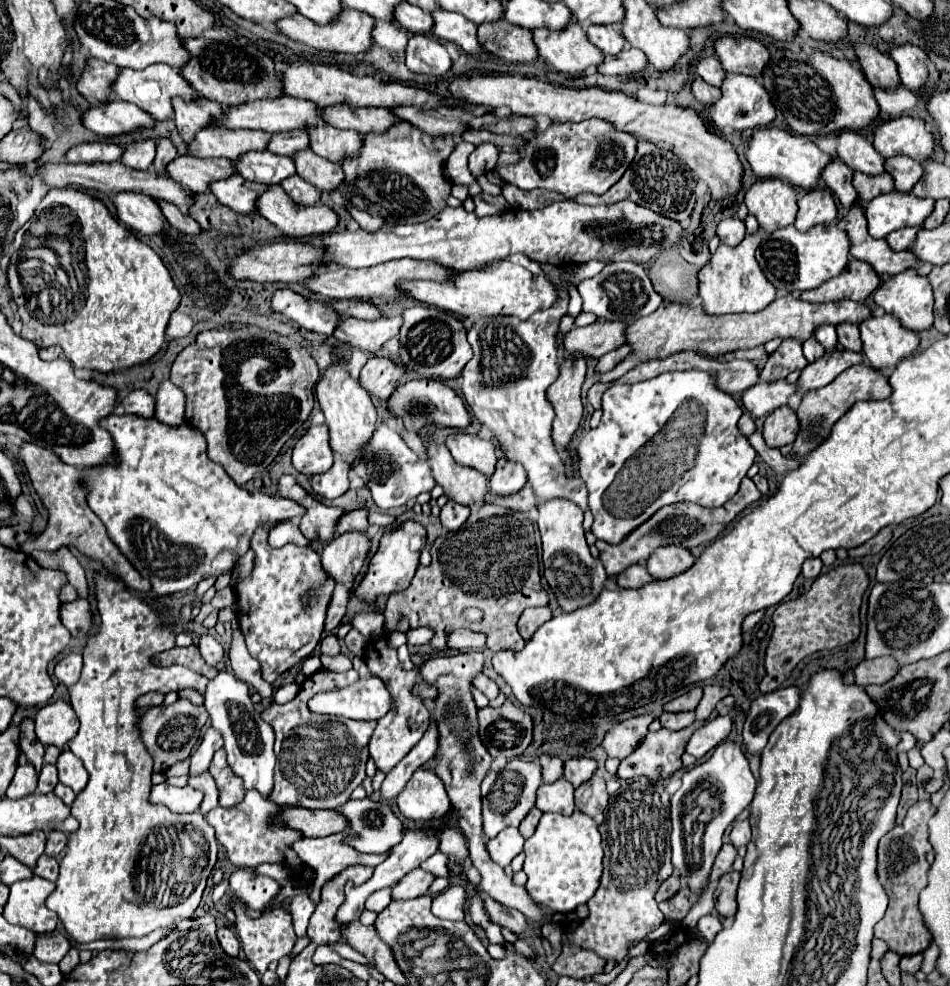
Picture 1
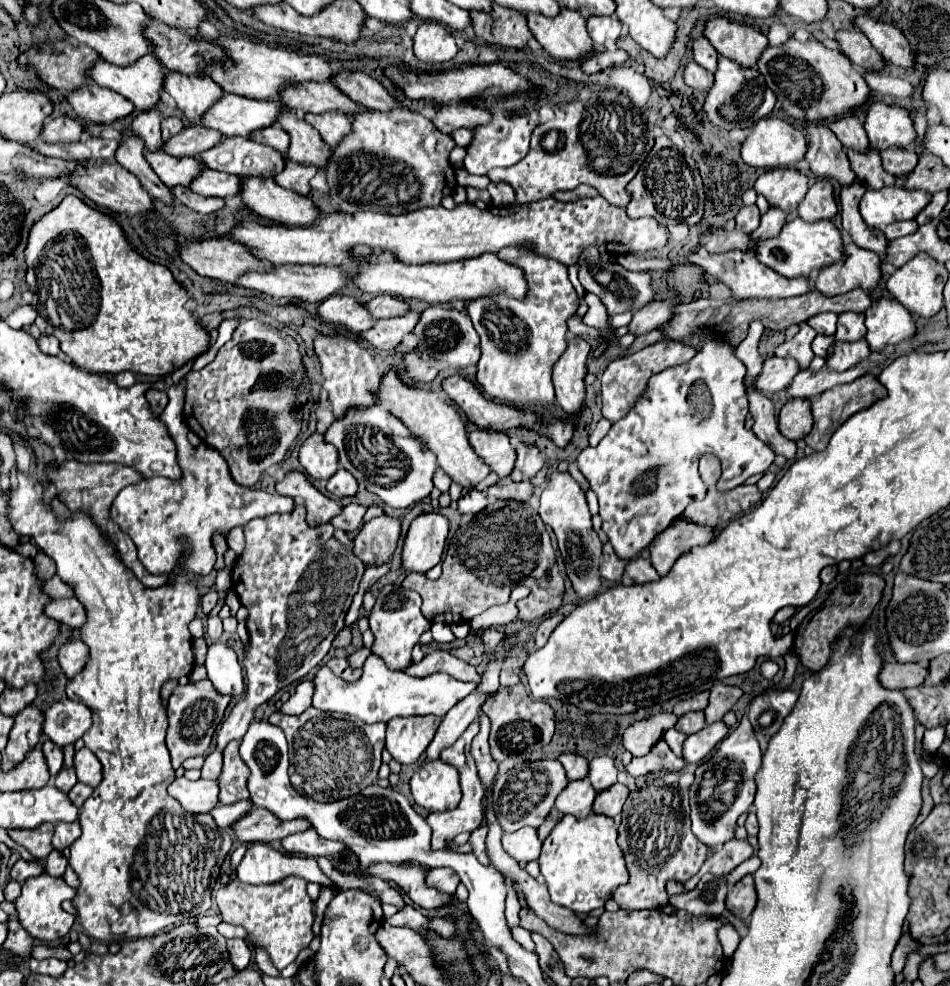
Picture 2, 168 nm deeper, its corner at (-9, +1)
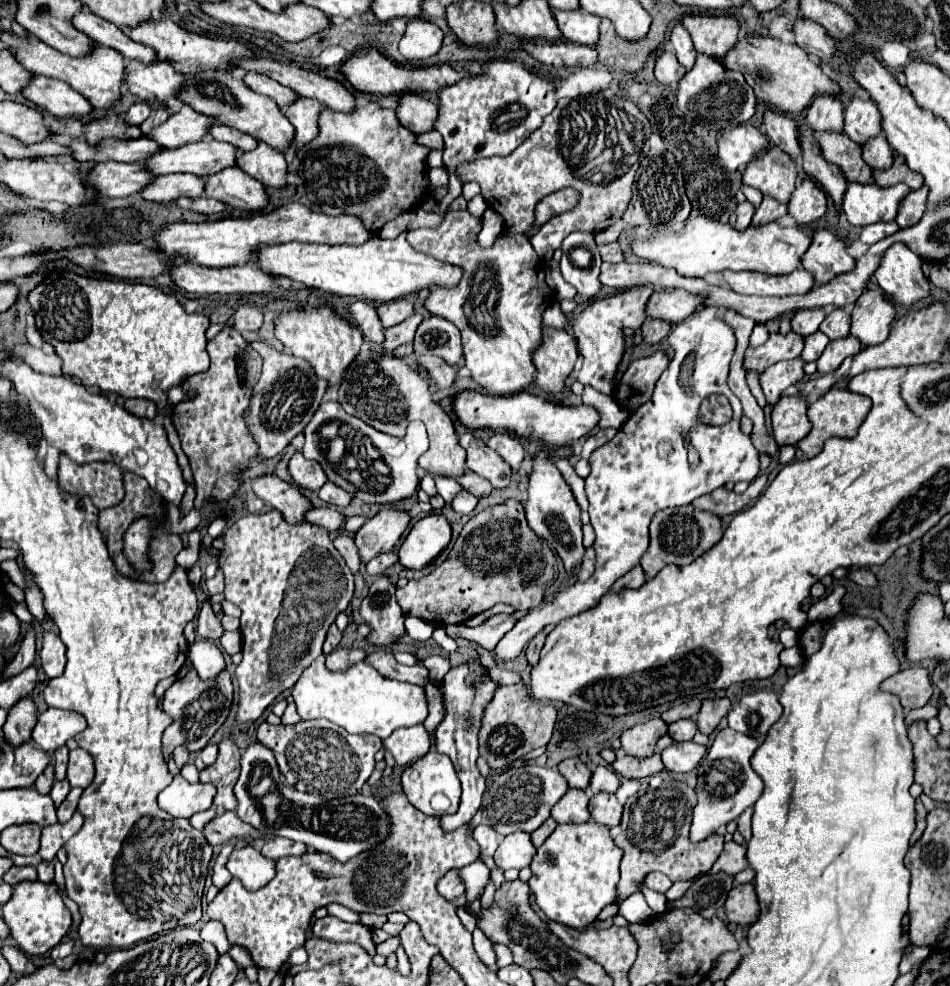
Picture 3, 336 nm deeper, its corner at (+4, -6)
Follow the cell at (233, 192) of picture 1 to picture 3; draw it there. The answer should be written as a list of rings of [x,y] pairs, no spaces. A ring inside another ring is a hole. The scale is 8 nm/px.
[[[164,175],[154,179],[138,193],[146,201],[168,203],[176,201],[178,197],[202,197],[204,195],[204,181],[196,175]]]

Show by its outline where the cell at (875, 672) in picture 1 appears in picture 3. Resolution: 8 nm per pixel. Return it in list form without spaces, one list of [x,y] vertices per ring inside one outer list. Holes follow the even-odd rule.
[[[910,667],[898,671],[896,675],[892,675],[882,683],[882,689],[898,695],[906,711],[924,707],[934,693],[930,683],[930,673],[924,667]]]

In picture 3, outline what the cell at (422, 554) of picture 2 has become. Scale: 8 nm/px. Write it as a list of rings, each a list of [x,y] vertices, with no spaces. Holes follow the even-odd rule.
[[[430,513],[420,519],[404,539],[398,555],[406,569],[424,569],[436,555],[448,547],[452,527],[442,513]]]

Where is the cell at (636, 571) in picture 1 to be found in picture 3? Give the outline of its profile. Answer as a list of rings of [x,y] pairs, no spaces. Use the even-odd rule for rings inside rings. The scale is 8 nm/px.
[[[634,567],[632,571],[628,571],[624,577],[620,577],[614,585],[612,585],[612,591],[622,591],[622,589],[640,589],[644,585],[646,577],[644,577],[644,571],[642,567]]]

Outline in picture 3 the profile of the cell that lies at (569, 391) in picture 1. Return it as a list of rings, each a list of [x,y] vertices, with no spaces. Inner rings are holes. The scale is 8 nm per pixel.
[[[544,327],[542,343],[532,353],[536,367],[536,385],[546,393],[560,393],[564,389],[564,379],[574,369],[578,359],[576,341],[564,329]]]

